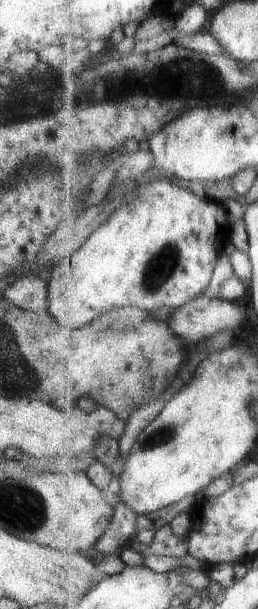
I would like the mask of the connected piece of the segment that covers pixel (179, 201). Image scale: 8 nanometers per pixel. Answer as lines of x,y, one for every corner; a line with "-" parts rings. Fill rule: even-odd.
154,181
154,183
146,183
142,185
136,193
128,195
128,203
124,207
120,207
100,229
96,230
96,233
88,239
86,245
82,246
82,249
78,250
76,255
68,254
54,265
54,267
48,272
46,277
48,288
48,305
47,312
52,316
52,319
56,323
62,323
62,327
68,327
68,329
84,329
88,325
92,325
102,313
108,313
116,307
144,307
148,311
152,309
158,309
158,307
164,307
167,312
182,309
184,305
192,303
194,299
203,296
208,289
210,289
210,283
214,279
214,269
216,269
216,262
220,259
222,253
226,252
226,247
230,245
232,241
232,229
233,224
230,222
228,210
224,204
220,204
218,201
212,198
202,198
198,193
190,191
188,185
179,182
169,181

